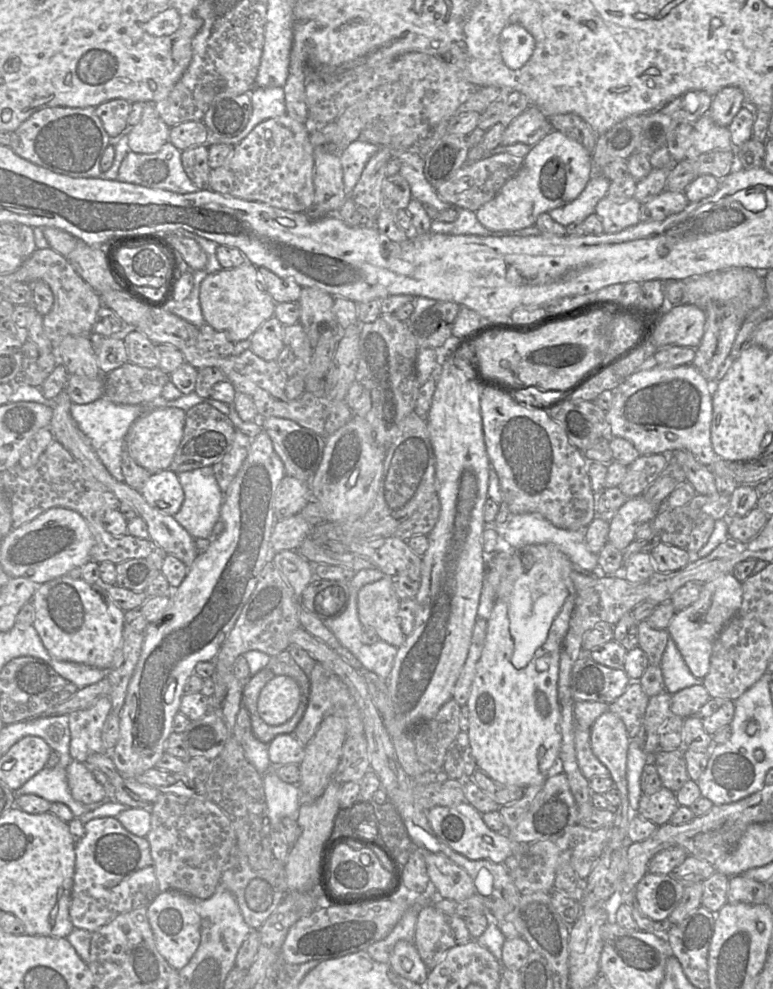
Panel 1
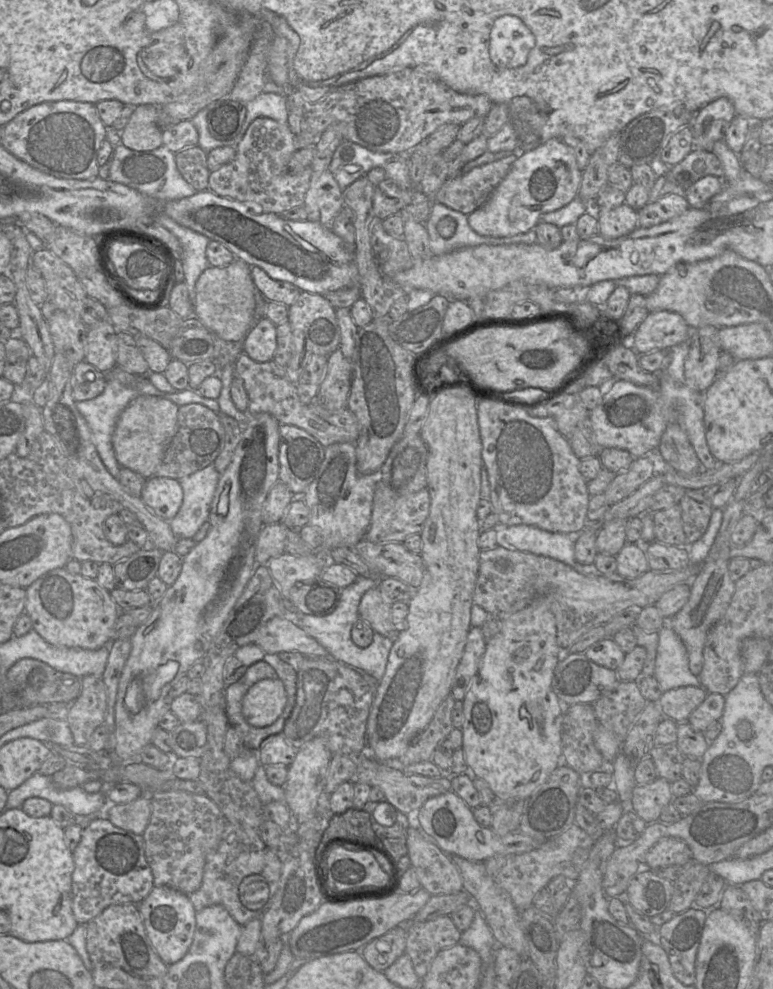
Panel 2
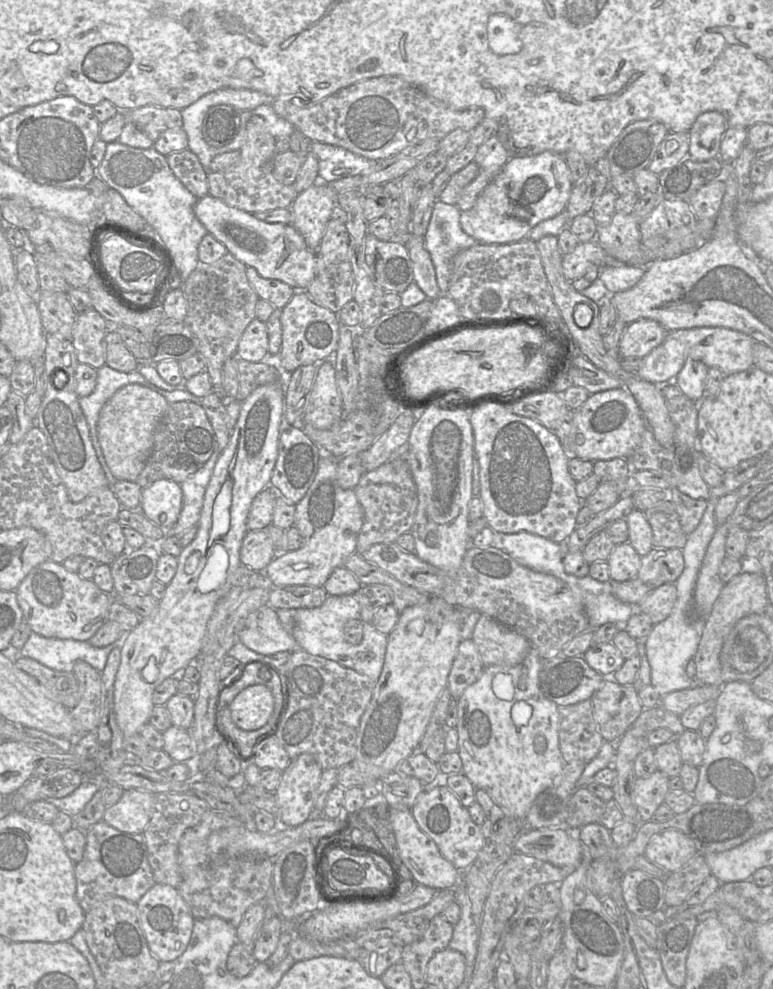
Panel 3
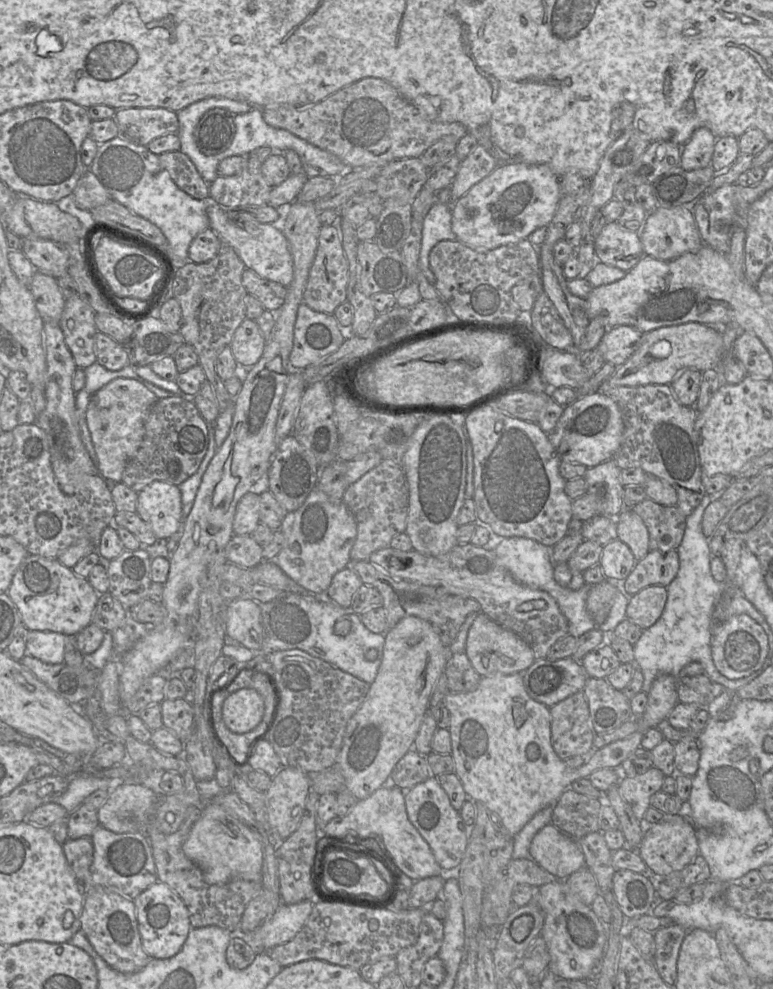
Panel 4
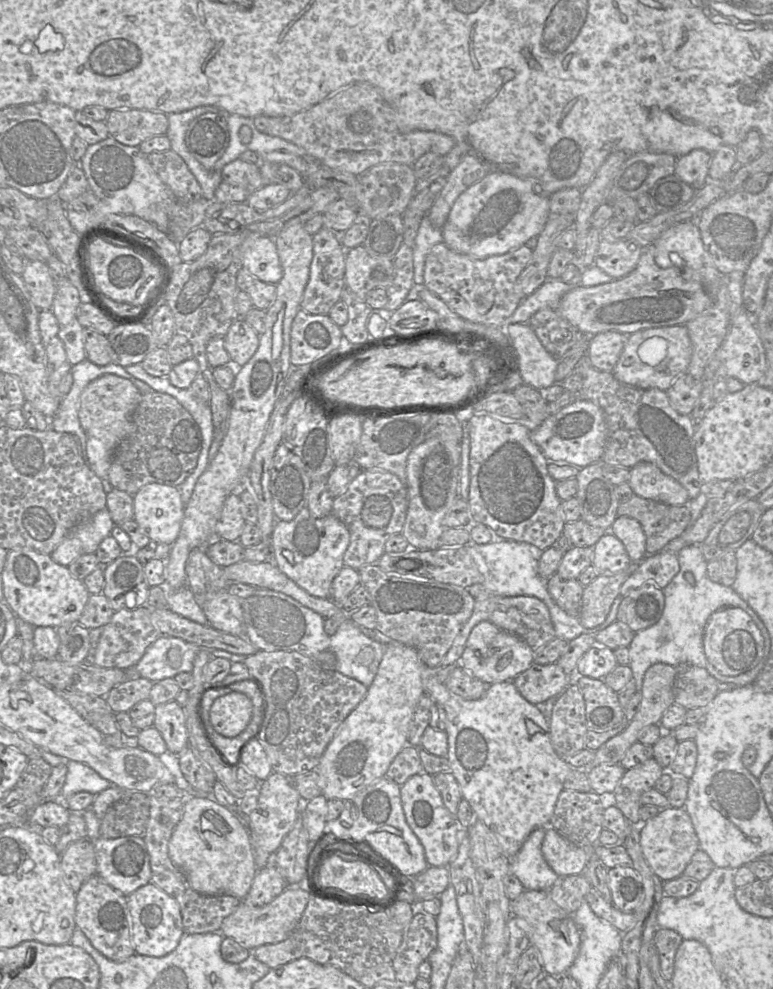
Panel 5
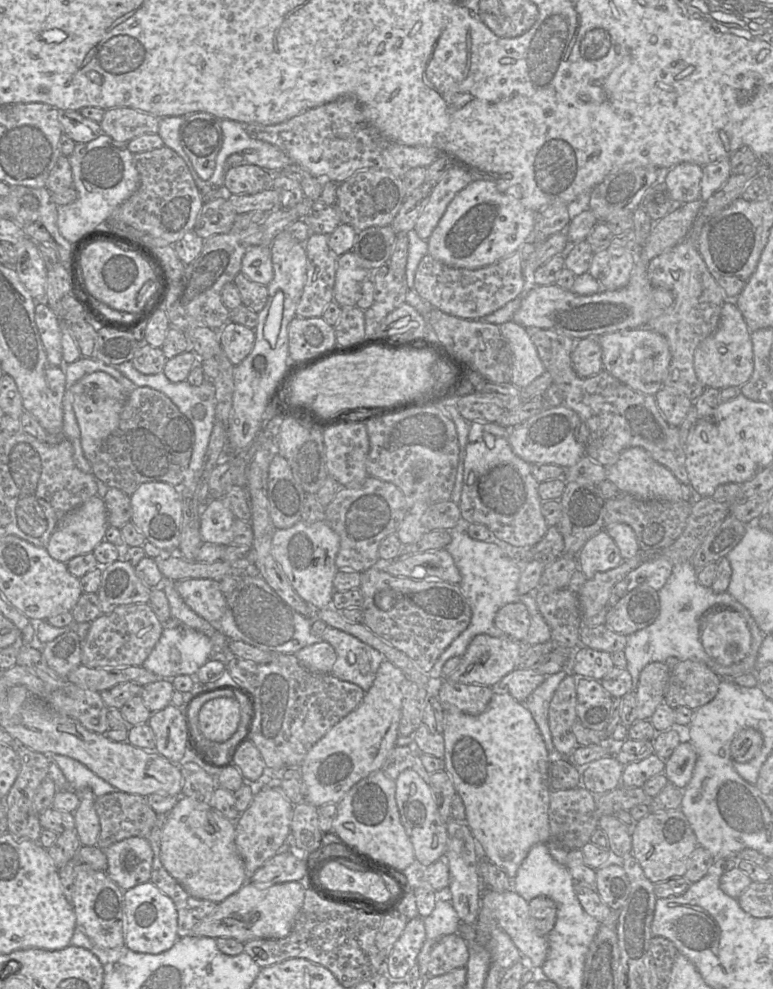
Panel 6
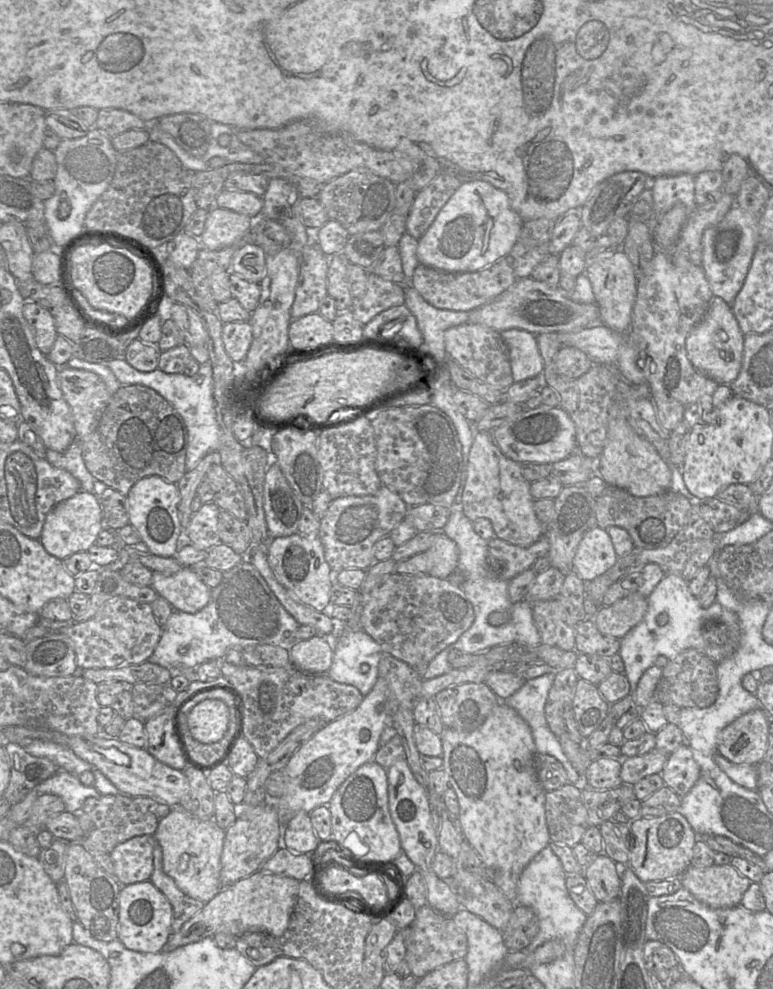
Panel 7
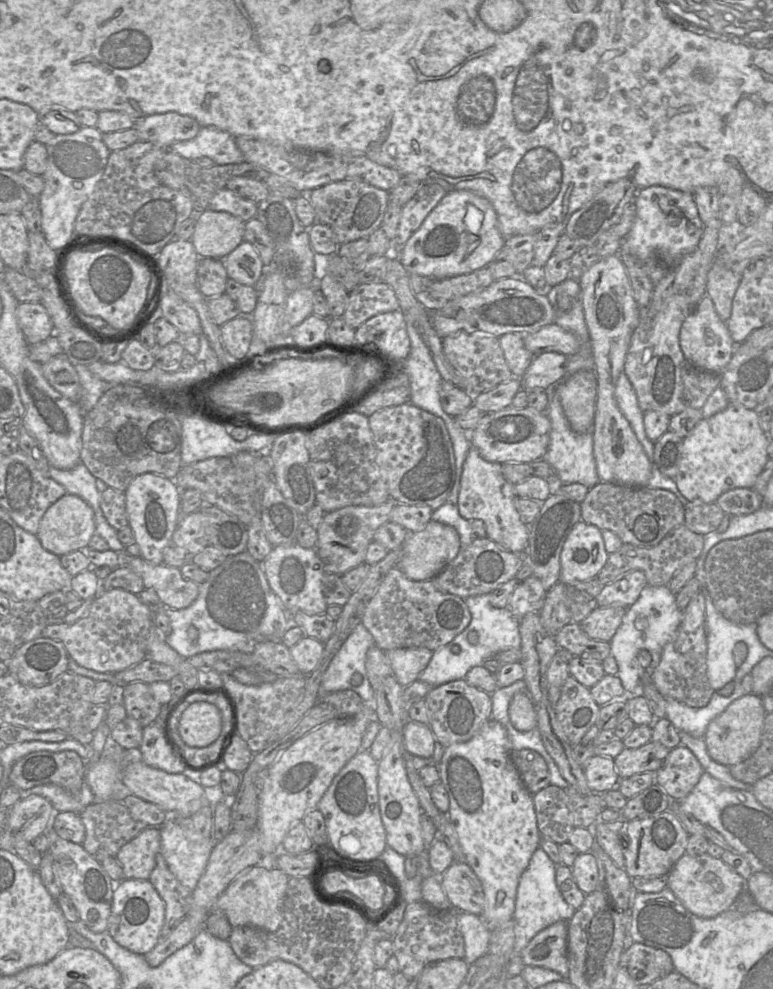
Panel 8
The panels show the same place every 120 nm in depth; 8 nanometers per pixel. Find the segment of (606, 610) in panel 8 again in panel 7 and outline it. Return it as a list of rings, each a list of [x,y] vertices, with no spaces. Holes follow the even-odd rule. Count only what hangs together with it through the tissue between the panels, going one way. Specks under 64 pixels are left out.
[[[636,592],[610,606],[601,606],[592,620],[602,634],[621,639],[642,622],[647,609],[648,597]]]

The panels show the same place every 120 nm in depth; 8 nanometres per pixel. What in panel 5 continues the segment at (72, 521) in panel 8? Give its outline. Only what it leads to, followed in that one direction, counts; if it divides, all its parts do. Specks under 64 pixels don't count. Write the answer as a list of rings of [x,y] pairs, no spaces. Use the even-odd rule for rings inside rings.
[[[107,508],[92,517],[78,523],[65,539],[50,554],[50,557],[62,566],[84,554],[95,553],[102,540],[111,534],[115,524]]]

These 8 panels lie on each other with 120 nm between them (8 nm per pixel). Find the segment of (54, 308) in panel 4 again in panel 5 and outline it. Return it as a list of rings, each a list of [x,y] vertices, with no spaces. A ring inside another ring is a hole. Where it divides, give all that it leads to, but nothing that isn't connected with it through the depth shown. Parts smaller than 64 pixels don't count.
[[[38,260],[27,261],[21,277],[36,307],[40,311],[51,310],[57,286],[47,263]]]

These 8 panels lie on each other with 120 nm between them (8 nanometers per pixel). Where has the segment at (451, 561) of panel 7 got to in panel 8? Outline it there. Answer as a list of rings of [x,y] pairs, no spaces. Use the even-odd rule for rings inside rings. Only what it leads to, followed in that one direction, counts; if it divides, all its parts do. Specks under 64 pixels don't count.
[[[431,520],[423,530],[409,533],[402,548],[399,570],[414,581],[431,580],[457,556],[460,537],[454,527]]]

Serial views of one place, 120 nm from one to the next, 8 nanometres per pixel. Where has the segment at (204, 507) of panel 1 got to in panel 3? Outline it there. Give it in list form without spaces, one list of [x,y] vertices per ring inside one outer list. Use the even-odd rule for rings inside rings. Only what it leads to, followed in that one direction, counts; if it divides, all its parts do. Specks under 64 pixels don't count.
[[[215,452],[194,474],[180,484],[182,490],[182,509],[175,525],[166,531],[166,536],[177,536],[198,524],[204,500],[204,494],[219,452]]]

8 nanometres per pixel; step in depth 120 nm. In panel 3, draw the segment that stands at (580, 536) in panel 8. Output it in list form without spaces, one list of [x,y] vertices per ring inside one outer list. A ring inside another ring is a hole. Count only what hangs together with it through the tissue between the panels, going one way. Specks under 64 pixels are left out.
[[[628,542],[615,545],[607,559],[610,580],[627,581],[637,578],[641,559],[642,557]]]

